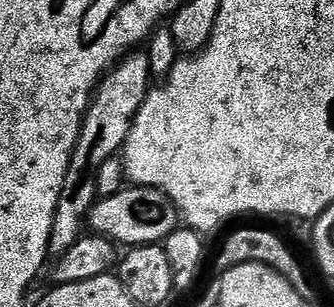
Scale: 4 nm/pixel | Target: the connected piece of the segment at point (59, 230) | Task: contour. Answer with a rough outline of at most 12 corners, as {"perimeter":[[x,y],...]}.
{"perimeter":[[125,54],[93,99],[55,203],[49,257],[83,236],[97,172],[124,150],[151,88]]}

